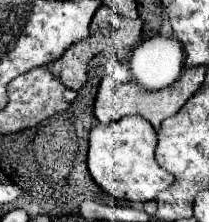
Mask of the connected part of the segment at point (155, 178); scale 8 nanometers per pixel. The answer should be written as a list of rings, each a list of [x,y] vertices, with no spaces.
[[[126,116],[108,126],[98,124],[90,130],[88,168],[96,184],[115,199],[130,202],[154,200],[158,192],[172,184],[172,174],[162,170],[154,160],[156,130],[142,116]]]

